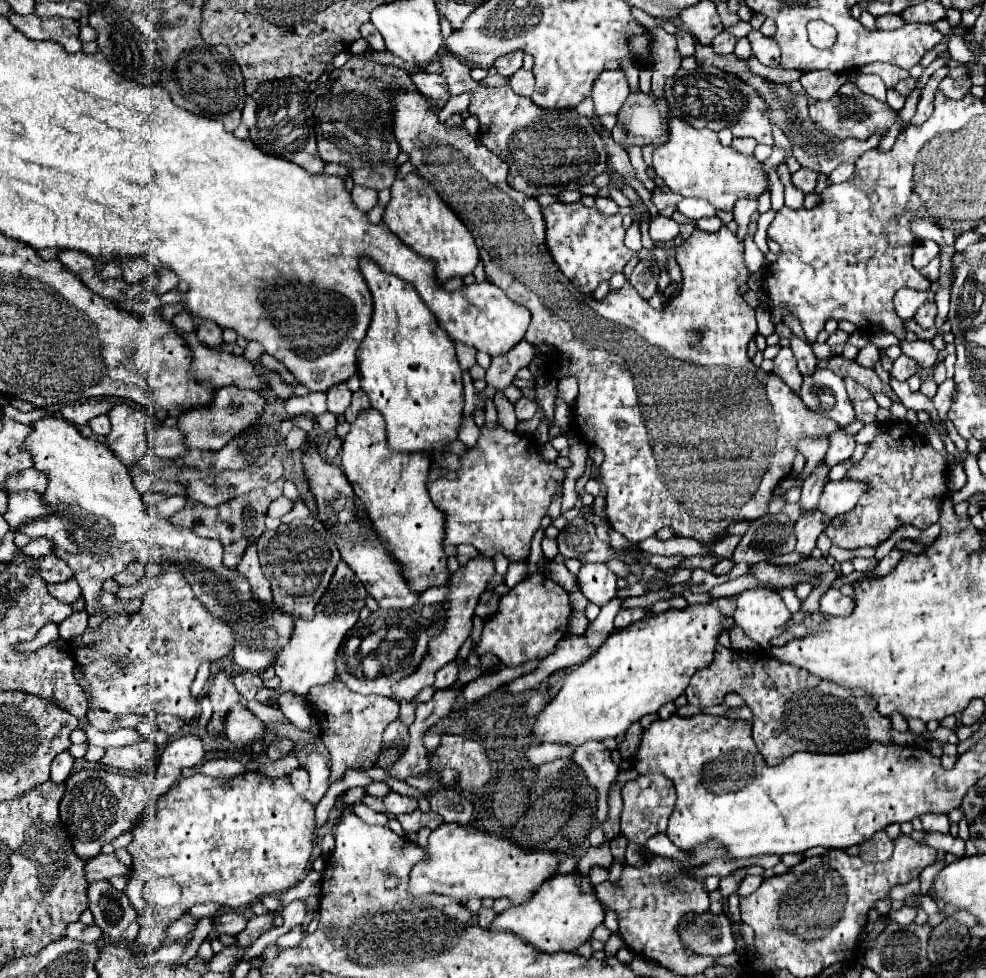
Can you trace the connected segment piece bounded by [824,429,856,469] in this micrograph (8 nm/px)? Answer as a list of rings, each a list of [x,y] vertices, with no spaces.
[[[842,429],[834,431],[834,435],[830,437],[830,447],[828,447],[828,453],[826,453],[826,459],[824,459],[824,465],[828,469],[832,469],[834,465],[842,463],[842,461],[848,461],[852,451],[854,451],[856,443],[854,443],[854,437],[846,437]]]

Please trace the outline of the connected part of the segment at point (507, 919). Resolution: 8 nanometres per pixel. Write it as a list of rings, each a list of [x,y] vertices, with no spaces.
[[[576,873],[550,877],[540,885],[540,889],[524,905],[514,905],[504,913],[496,915],[488,931],[508,931],[542,953],[576,951],[584,941],[590,939],[594,927],[604,921],[604,907],[600,907],[598,897],[580,891],[580,881]]]

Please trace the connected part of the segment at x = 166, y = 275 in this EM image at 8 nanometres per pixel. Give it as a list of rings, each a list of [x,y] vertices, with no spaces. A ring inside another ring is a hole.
[[[164,267],[156,269],[156,275],[158,275],[158,285],[154,287],[154,293],[156,293],[156,295],[162,295],[162,293],[166,293],[166,291],[172,291],[172,289],[178,285],[176,275],[172,275],[172,271],[168,271],[168,269],[164,269]]]

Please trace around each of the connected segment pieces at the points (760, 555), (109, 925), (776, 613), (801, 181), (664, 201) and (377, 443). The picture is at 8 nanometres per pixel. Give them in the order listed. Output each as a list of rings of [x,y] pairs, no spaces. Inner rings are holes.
[[[766,513],[764,517],[754,519],[748,533],[742,537],[742,541],[736,547],[732,555],[732,563],[734,565],[738,563],[756,565],[774,555],[792,553],[796,545],[792,527],[794,523],[782,513],[778,515]]]
[[[94,881],[88,885],[88,903],[94,923],[112,939],[132,943],[138,937],[136,909],[128,897],[112,887],[110,881]]]
[[[748,589],[736,595],[734,621],[744,633],[760,647],[768,647],[772,637],[782,635],[784,623],[790,619],[778,591],[772,589]]]
[[[798,169],[798,171],[792,175],[792,185],[806,195],[806,193],[812,193],[812,191],[814,191],[814,187],[816,187],[816,177],[818,177],[816,171]]]
[[[654,191],[652,193],[652,201],[654,201],[654,205],[658,207],[658,211],[662,211],[664,207],[676,207],[678,203],[680,203],[680,199],[682,199],[682,195],[676,195],[676,193],[658,193],[658,191]]]
[[[374,407],[362,409],[358,413],[358,419],[350,425],[348,435],[342,443],[342,467],[344,475],[354,487],[354,493],[362,499],[366,505],[366,511],[372,519],[372,525],[376,527],[380,539],[388,543],[394,557],[406,567],[406,577],[414,587],[432,587],[432,585],[446,585],[448,581],[448,569],[446,569],[446,555],[442,549],[444,541],[444,513],[434,507],[428,491],[426,481],[430,473],[430,455],[428,453],[396,453],[386,439],[386,421],[382,413]],[[418,577],[426,577],[426,583],[418,583]]]

